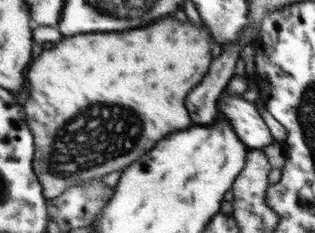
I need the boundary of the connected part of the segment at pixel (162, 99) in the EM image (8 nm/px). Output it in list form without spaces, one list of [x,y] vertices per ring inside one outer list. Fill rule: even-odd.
[[[165,17],[163,21],[155,21],[151,27],[145,27],[145,29],[133,29],[133,31],[121,31],[121,33],[81,33],[75,37],[63,37],[59,43],[55,42],[55,45],[51,45],[51,49],[49,45],[45,49],[47,51],[43,51],[27,70],[29,89],[21,102],[26,110],[26,121],[31,121],[31,129],[35,129],[34,141],[39,141],[39,161],[35,161],[35,165],[39,165],[39,173],[43,173],[43,185],[47,185],[47,197],[51,197],[51,201],[62,196],[63,191],[67,191],[69,187],[89,186],[95,182],[95,179],[102,179],[110,173],[124,170],[125,165],[129,166],[131,161],[135,161],[137,157],[153,149],[153,145],[165,135],[173,133],[175,129],[191,127],[193,121],[185,107],[185,97],[207,75],[211,59],[213,59],[207,29],[195,27],[191,23],[179,23],[175,17]]]

